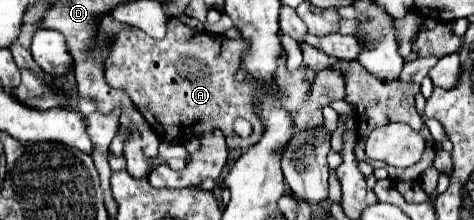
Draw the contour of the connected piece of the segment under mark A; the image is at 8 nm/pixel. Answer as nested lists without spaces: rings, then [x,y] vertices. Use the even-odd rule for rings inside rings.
[[[104,17],[102,23],[102,33],[110,35],[110,51],[104,61],[108,85],[128,93],[162,141],[186,143],[214,129],[224,133],[228,147],[248,149],[260,141],[264,131],[260,119],[254,117],[256,85],[252,79],[234,81],[234,73],[240,69],[238,61],[246,49],[244,39],[228,39],[224,35],[192,29],[176,17],[168,21],[168,33],[160,41],[112,17]],[[238,117],[244,117],[252,125],[252,135],[246,139],[238,139],[232,131]]]

